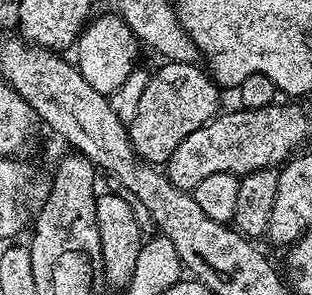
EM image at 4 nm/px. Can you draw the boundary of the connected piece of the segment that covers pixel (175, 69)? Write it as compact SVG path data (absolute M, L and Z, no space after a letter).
M168 60L160 63L160 68L152 74L147 80L147 85L139 92L139 101L135 104L135 113L127 124L127 133L131 139L133 150L139 156L140 161L145 164L154 164L156 166L166 165L167 160L193 134L193 130L201 130L210 120L220 115L219 108L219 88L220 85L212 80L206 71L199 69L198 63L186 64L185 62L173 62Z

